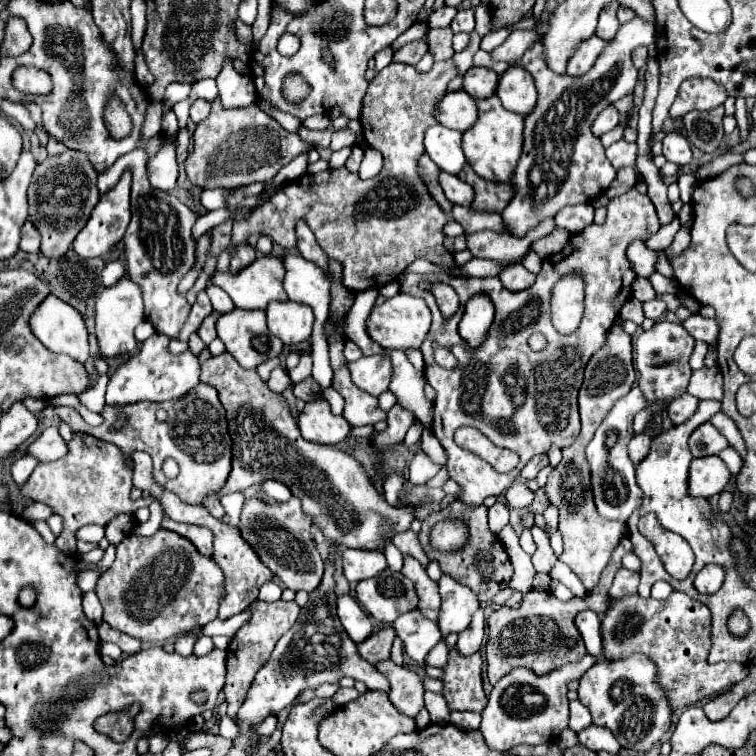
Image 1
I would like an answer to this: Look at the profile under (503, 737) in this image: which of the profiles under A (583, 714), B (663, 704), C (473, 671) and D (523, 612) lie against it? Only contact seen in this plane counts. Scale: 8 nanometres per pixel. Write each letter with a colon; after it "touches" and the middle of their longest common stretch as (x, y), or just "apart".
A: touches (568, 714)
B: touches (586, 670)
C: touches (484, 706)
D: touches (536, 672)

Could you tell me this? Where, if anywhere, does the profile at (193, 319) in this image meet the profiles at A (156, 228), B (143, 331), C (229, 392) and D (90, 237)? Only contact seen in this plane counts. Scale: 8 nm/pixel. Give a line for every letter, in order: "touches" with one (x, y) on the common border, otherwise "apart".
A: touches (183, 323)
B: apart
C: apart
D: apart

